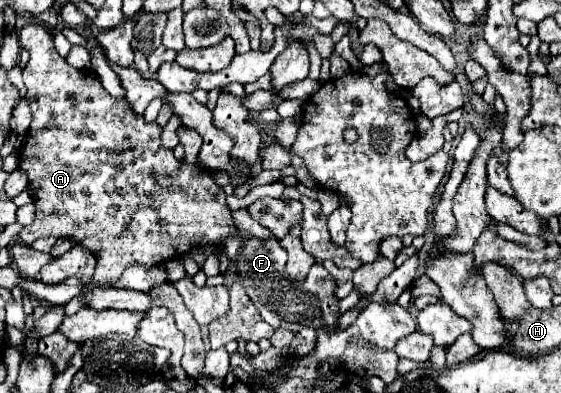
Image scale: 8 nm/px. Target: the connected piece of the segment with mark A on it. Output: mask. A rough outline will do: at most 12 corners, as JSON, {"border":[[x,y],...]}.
{"border":[[20,30],[36,220],[98,284],[234,232],[206,166]]}

